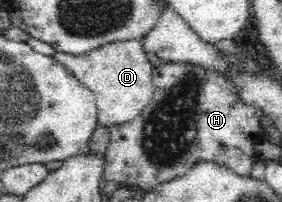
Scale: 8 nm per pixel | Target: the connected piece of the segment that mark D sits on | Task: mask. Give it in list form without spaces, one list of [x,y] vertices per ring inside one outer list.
[[[141,40],[109,42],[80,56],[56,52],[52,57],[72,72],[84,88],[91,90],[96,104],[96,121],[100,127],[110,129],[132,121],[153,97],[151,79],[154,69]]]

